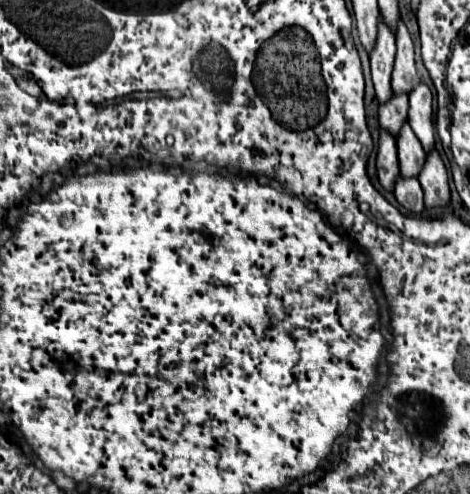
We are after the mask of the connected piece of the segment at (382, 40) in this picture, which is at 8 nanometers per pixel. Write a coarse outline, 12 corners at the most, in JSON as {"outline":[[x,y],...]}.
{"outline":[[379,19],[371,73],[379,101],[393,95],[395,35]]}

